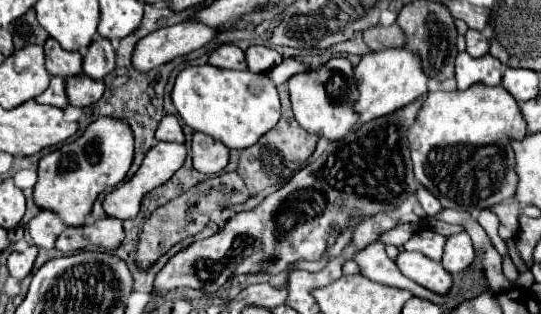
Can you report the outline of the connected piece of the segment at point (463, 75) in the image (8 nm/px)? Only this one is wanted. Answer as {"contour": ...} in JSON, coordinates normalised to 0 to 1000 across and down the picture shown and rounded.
{"contour":[[[848,169],[845,188],[845,283],[860,290],[874,264],[922,271],[926,264],[926,201],[911,175],[871,182],[867,169]]]}

